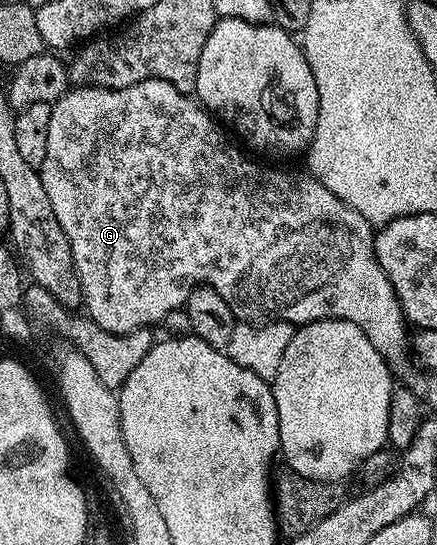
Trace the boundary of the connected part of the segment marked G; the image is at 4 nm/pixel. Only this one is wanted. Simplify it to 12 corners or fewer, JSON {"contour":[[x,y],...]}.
{"contour":[[68,88],[38,172],[86,316],[409,322],[370,221],[194,96]]}

